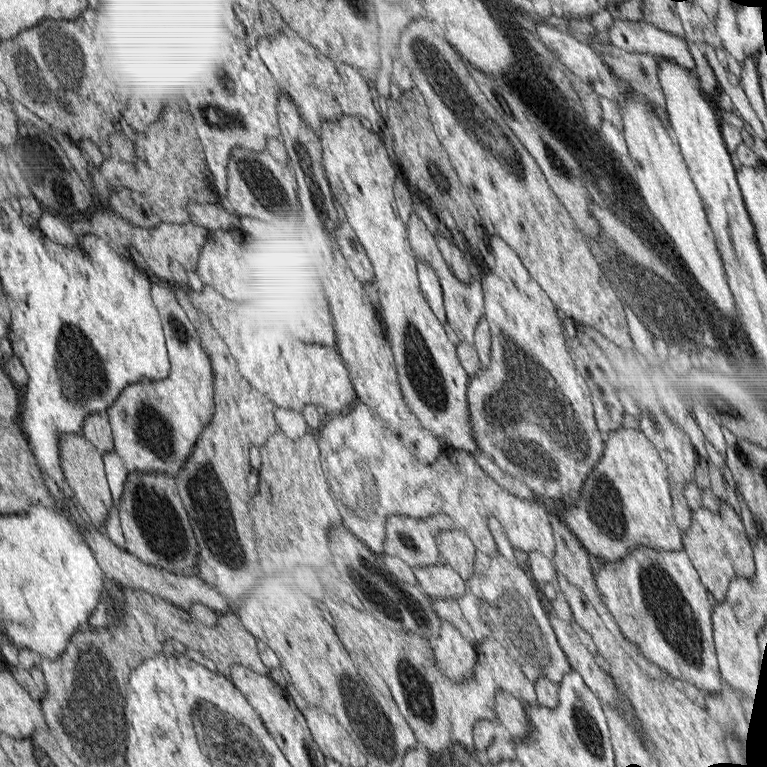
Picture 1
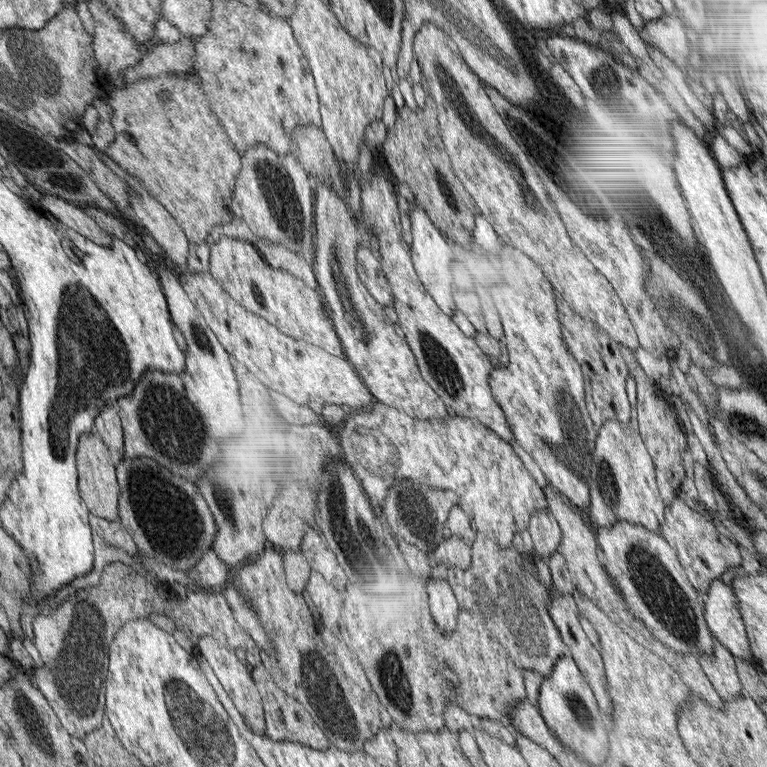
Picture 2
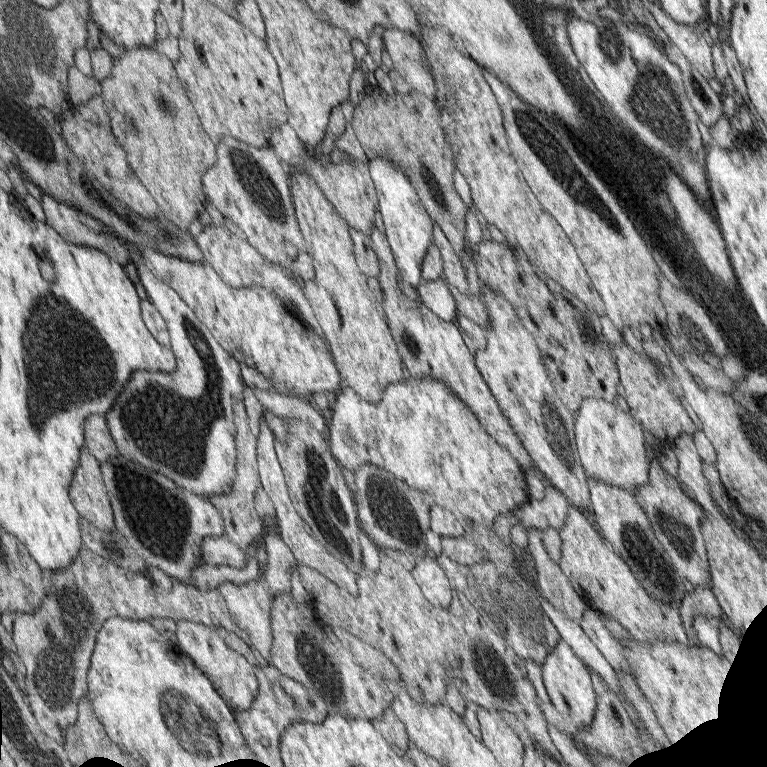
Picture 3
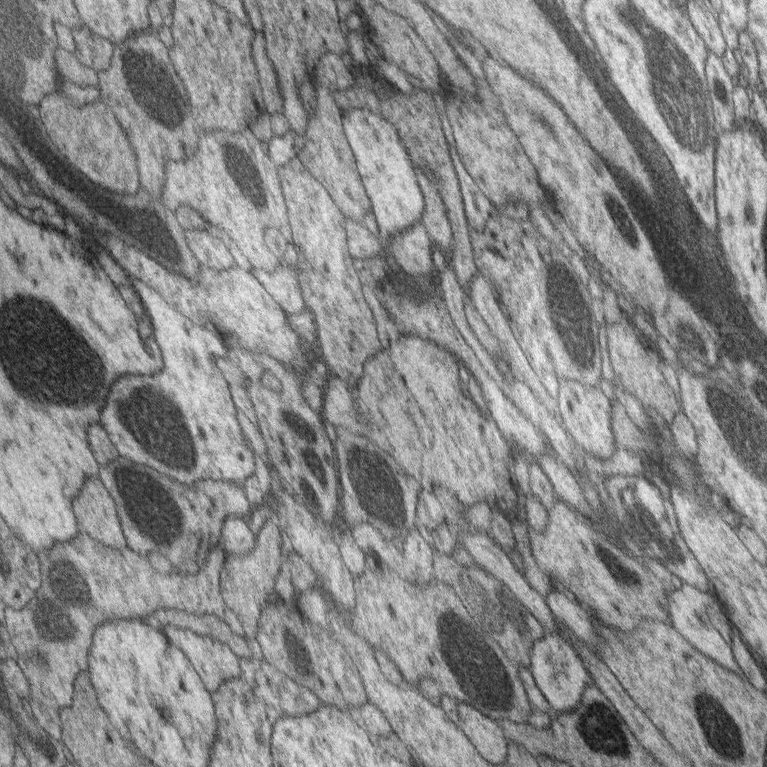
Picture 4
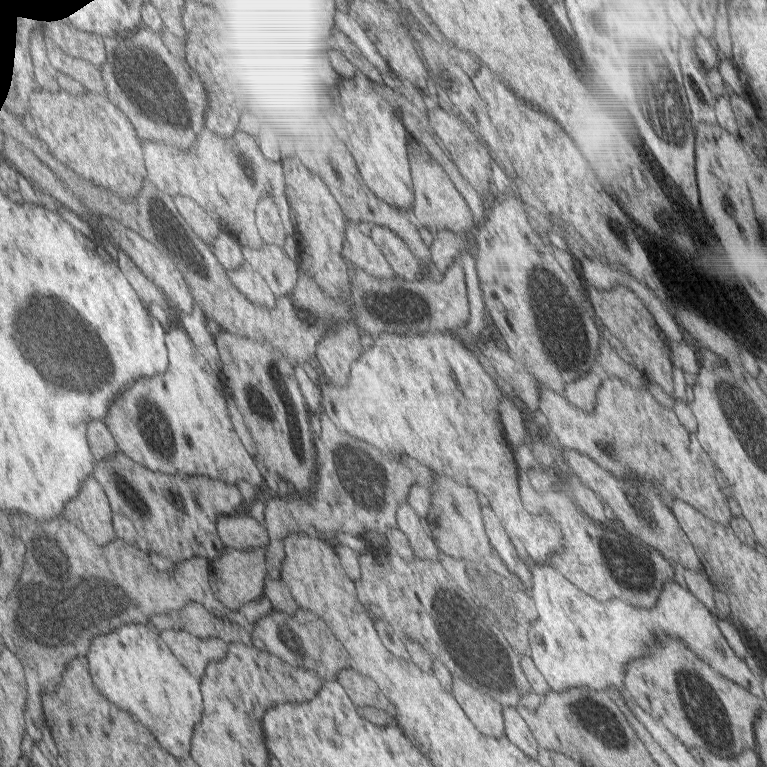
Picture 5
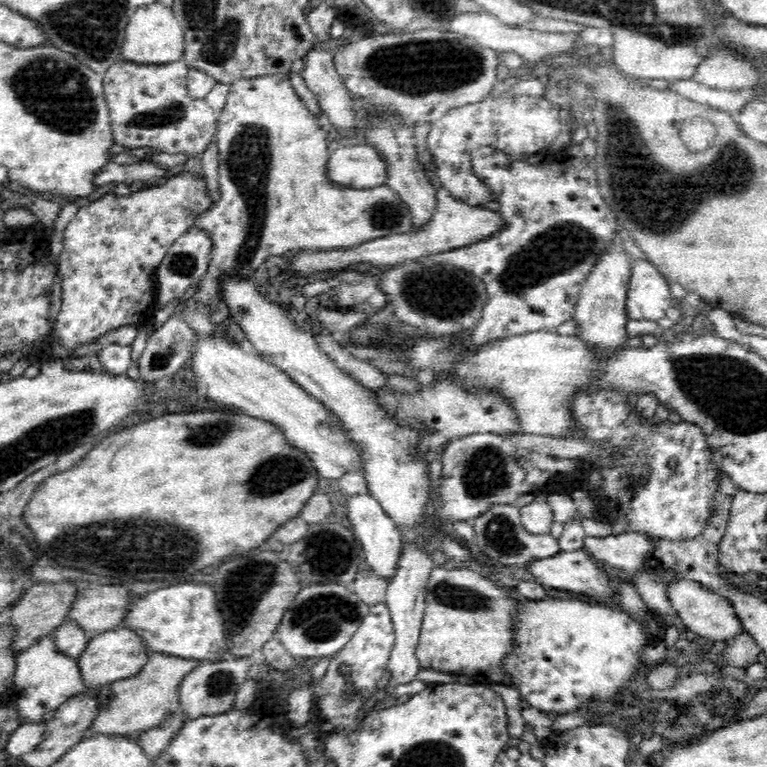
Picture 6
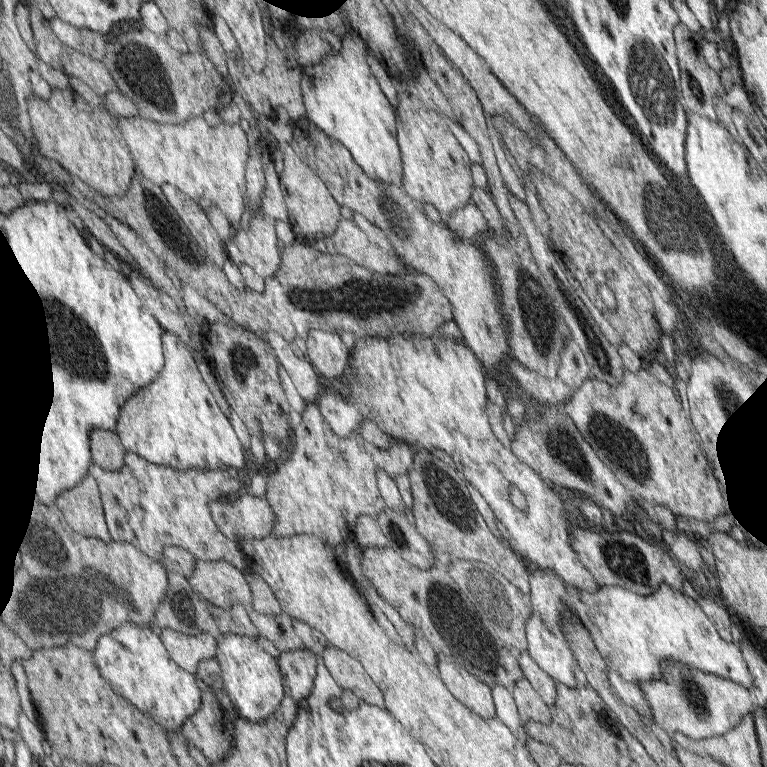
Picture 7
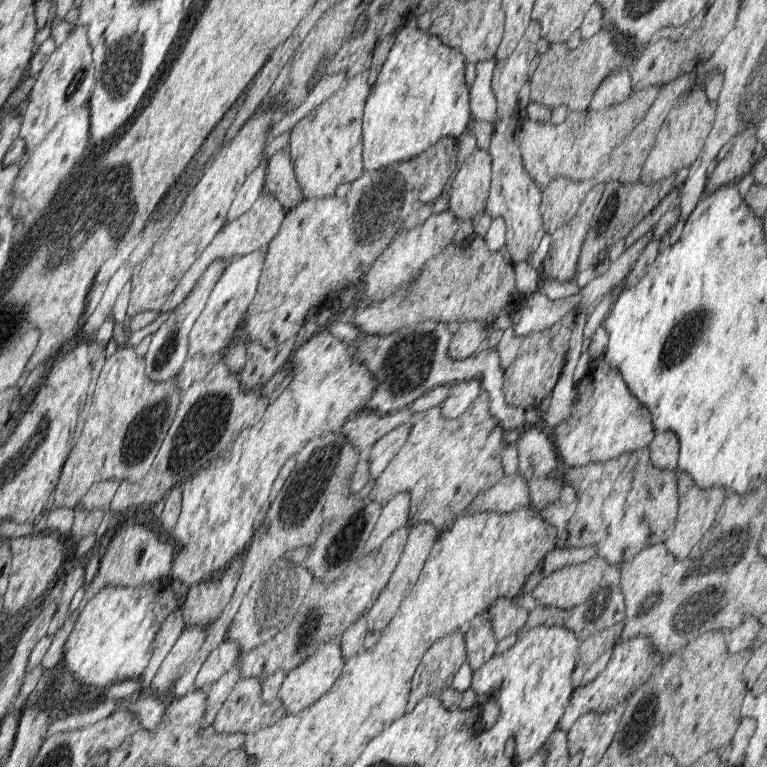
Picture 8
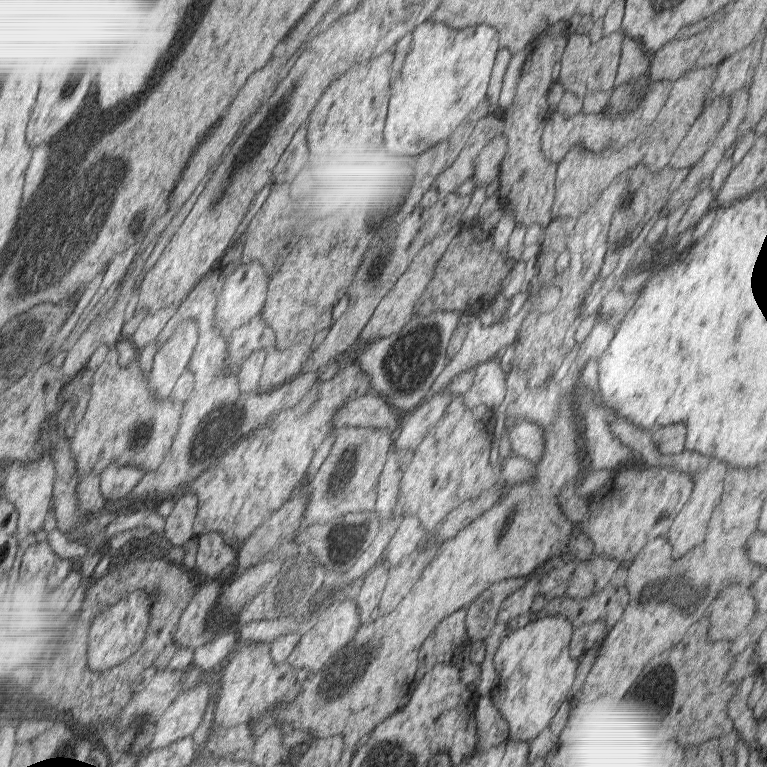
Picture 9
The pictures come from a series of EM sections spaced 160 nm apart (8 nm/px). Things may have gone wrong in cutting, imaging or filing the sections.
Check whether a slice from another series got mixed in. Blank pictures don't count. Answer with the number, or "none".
6

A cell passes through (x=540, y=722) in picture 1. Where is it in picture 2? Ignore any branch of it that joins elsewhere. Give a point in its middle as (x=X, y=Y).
(x=566, y=705)

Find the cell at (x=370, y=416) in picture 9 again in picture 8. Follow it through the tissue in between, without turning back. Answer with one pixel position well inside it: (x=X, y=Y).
(x=447, y=461)

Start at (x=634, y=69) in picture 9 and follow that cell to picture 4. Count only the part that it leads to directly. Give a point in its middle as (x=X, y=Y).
(x=91, y=135)

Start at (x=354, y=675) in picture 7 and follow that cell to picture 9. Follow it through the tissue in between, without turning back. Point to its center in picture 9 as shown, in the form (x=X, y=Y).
(x=441, y=645)

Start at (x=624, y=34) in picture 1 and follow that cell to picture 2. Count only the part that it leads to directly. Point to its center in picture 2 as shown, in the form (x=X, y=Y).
(x=667, y=35)

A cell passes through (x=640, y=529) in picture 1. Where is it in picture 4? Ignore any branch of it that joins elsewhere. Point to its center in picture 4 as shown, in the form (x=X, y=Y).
(x=586, y=415)

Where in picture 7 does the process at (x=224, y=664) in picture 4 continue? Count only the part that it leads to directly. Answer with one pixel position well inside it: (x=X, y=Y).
(x=189, y=651)

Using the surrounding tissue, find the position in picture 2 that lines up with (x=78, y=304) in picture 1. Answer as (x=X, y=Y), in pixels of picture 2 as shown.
(x=96, y=282)

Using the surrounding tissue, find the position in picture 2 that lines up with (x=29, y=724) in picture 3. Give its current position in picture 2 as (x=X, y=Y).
(x=38, y=710)

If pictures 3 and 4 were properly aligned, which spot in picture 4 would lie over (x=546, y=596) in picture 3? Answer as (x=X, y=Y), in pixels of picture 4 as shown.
(x=540, y=602)

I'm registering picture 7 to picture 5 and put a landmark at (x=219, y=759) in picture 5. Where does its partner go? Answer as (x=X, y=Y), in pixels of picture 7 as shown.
(x=219, y=759)

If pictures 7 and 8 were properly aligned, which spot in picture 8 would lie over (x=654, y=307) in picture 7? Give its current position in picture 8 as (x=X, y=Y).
(x=115, y=297)

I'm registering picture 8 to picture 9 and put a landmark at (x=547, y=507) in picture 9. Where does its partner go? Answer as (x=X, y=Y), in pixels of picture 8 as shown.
(x=552, y=502)

